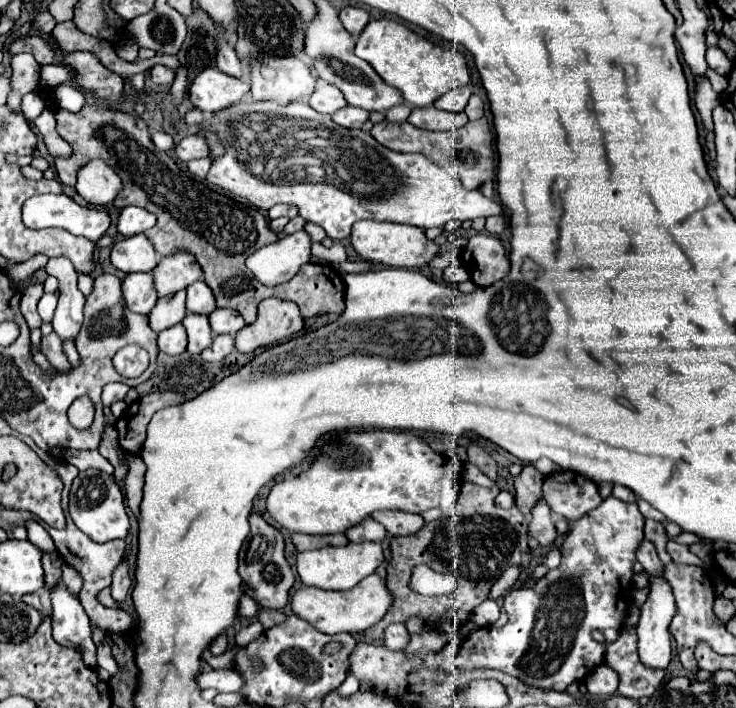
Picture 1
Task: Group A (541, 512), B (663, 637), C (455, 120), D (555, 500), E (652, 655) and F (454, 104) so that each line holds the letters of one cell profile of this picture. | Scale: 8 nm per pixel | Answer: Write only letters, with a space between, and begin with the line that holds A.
A
B E
C
D
F

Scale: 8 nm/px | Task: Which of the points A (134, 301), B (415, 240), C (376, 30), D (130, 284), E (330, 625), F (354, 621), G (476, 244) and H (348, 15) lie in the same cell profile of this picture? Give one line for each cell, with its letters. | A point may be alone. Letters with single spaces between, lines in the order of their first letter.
A D
B
C
E F
G
H

